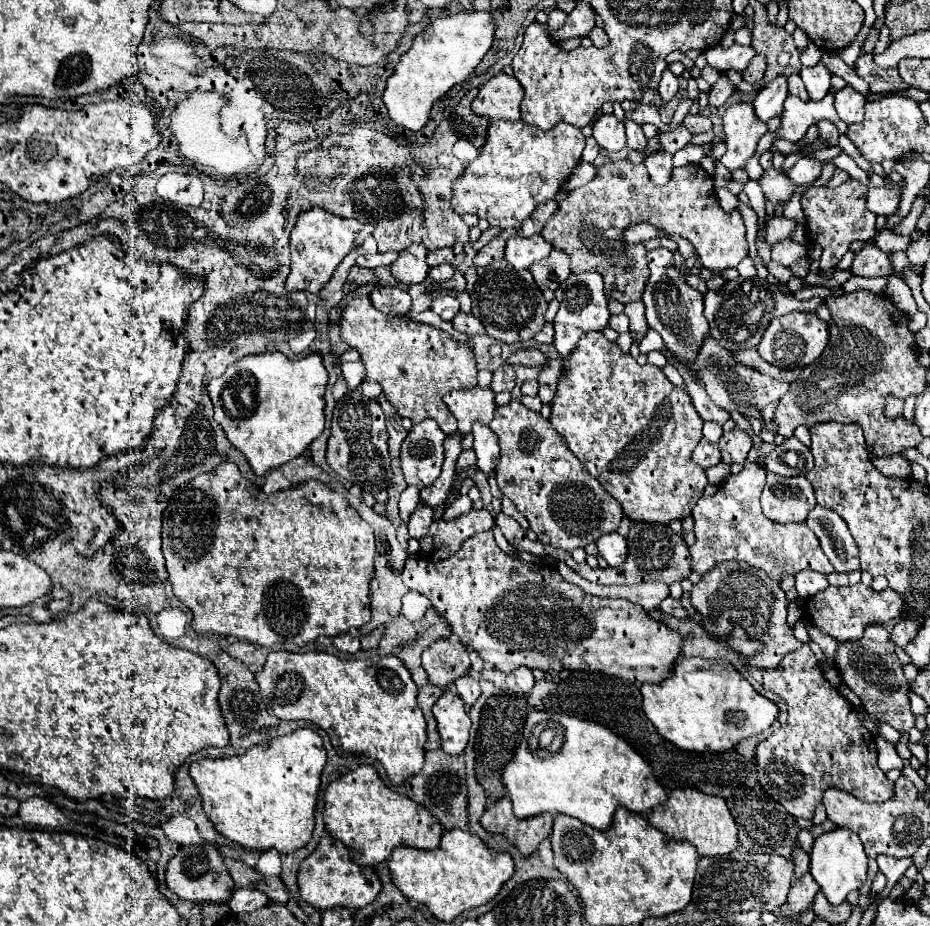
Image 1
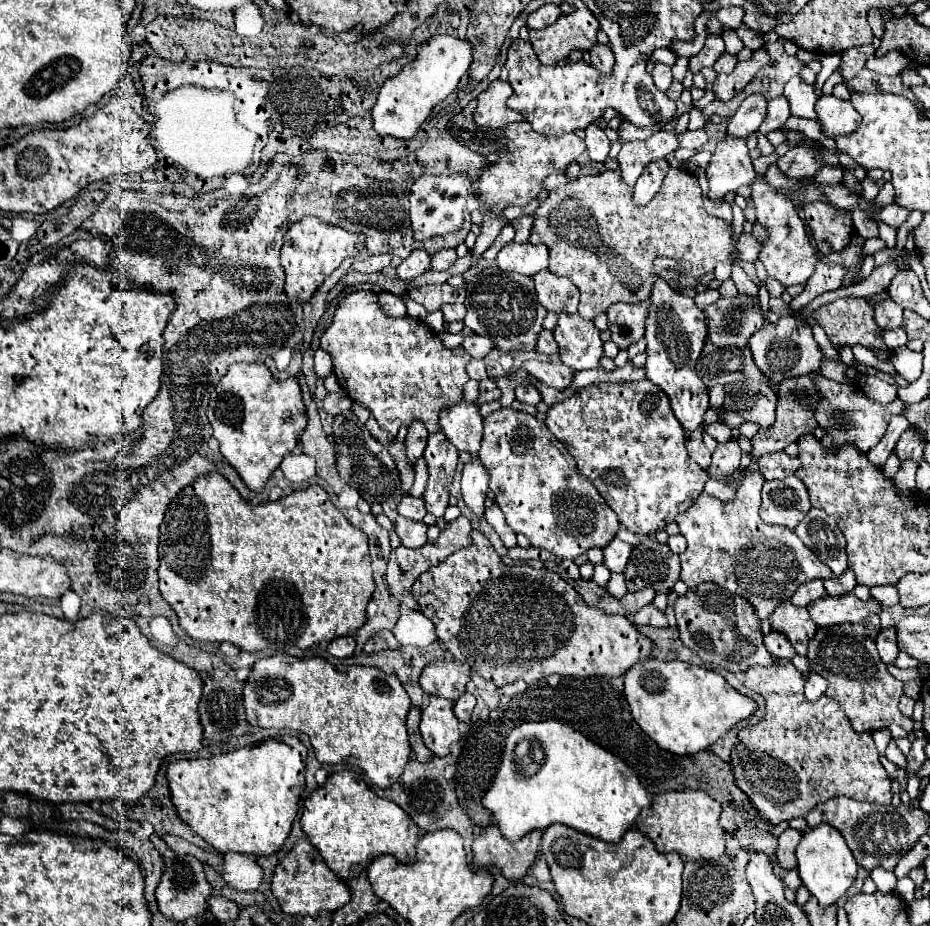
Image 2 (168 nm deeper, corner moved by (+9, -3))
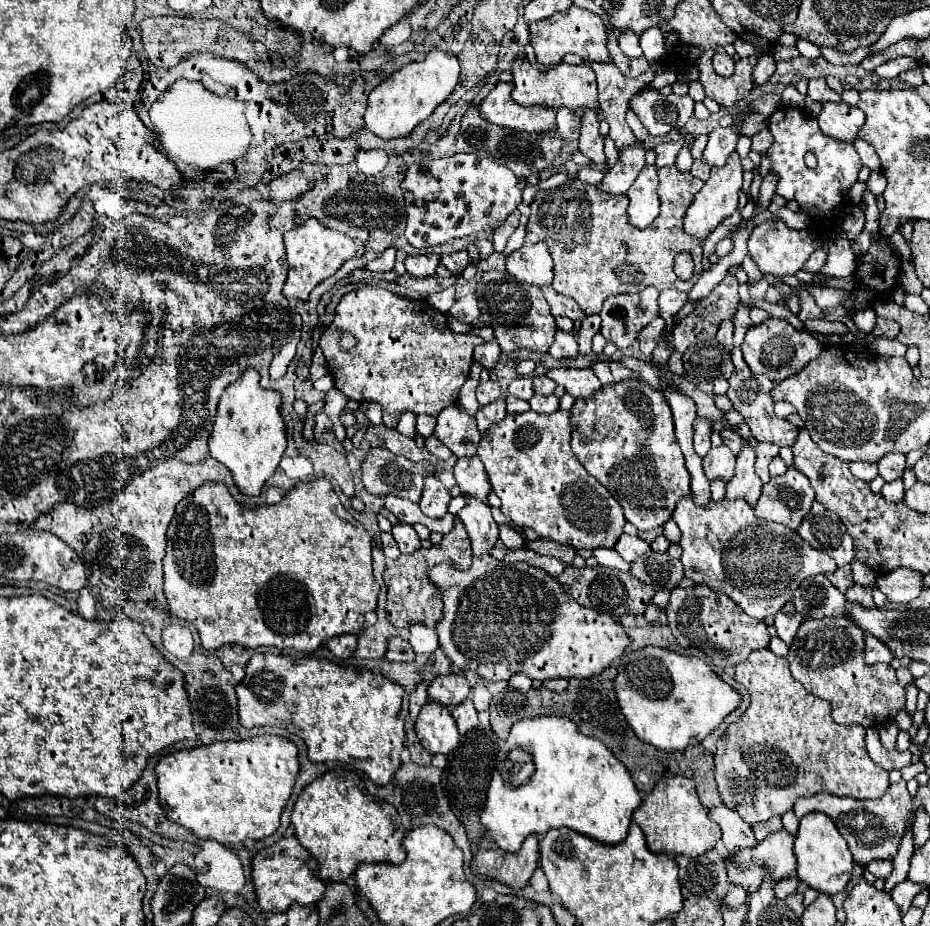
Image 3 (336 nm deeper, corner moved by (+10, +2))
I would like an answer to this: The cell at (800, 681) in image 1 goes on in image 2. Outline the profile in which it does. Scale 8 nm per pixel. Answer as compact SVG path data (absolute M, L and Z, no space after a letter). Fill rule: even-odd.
M781 658L777 664L765 668L753 666L745 672L745 686L765 698L767 710L761 724L739 732L739 744L731 752L731 764L739 788L749 796L749 800L765 820L779 824L783 820L799 816L803 818L813 806L839 794L869 804L891 804L891 780L887 776L887 770L879 762L879 752L871 734L855 732L851 728L851 722L847 720L847 714L829 696L821 696L817 702L809 702L803 694L803 676L789 660ZM779 762L783 762L791 770L781 770Z

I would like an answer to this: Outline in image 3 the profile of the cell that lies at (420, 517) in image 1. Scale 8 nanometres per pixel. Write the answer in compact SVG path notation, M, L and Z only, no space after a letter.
M398 523L398 525L392 527L392 535L394 535L394 539L398 543L398 549L402 553L414 553L414 551L418 551L420 539L418 539L418 535L416 535L416 531L414 531L412 525Z

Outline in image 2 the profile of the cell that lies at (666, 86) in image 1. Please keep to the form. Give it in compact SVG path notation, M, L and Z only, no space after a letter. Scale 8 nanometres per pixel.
M655 64L655 70L651 72L653 80L655 80L655 86L665 92L669 88L669 84L673 82L673 76L671 76L671 68L665 66L665 64Z

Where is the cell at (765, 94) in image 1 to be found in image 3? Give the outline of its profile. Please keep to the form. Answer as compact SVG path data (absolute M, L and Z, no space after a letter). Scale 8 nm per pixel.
M718 127L710 133L710 141L704 149L704 161L710 167L722 167L726 165L726 159L730 157L730 153L734 153L736 141L740 137L740 127Z

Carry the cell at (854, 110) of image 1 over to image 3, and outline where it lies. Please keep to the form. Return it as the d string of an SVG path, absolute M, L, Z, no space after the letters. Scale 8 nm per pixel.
M826 101L822 103L818 123L822 133L828 137L838 141L854 141L864 125L864 113L858 107L850 107L846 103Z

